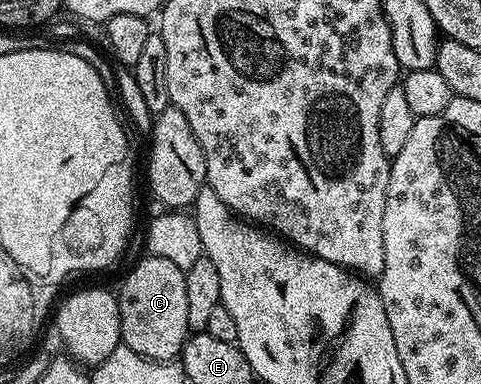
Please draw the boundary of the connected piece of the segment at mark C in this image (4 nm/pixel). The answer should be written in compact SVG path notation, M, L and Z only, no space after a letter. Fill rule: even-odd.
M145 253L132 266L132 271L124 278L124 283L118 289L120 300L120 319L122 320L122 332L120 340L123 345L132 349L138 356L149 358L151 362L167 362L181 357L184 343L190 337L188 328L188 313L186 312L186 276L185 270L178 268L172 258L166 256L154 256Z

